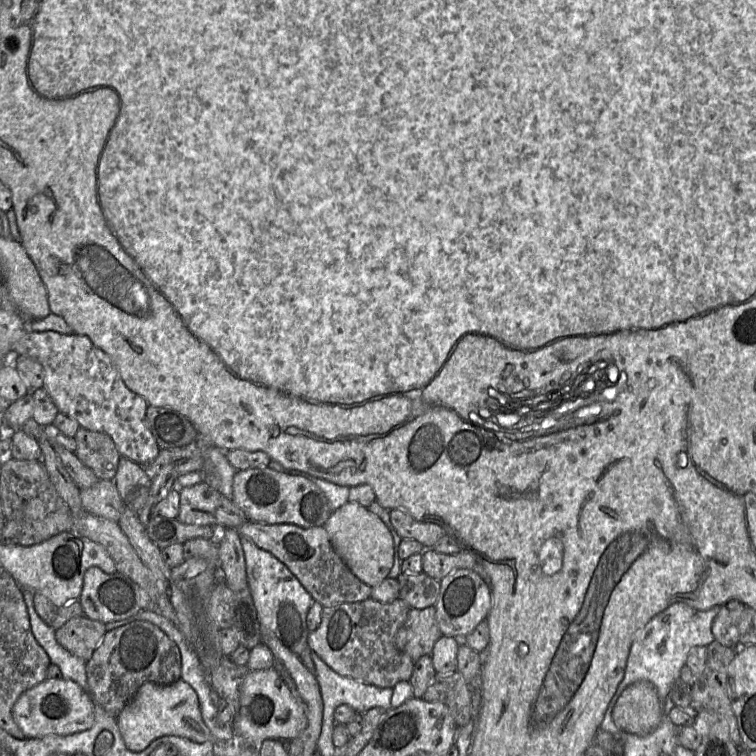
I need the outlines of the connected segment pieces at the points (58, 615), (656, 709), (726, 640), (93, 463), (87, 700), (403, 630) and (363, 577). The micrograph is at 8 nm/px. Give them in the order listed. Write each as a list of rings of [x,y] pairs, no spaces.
[[[33,592],[34,608],[41,620],[54,631],[74,617],[83,616],[79,601],[72,601],[64,606],[56,606],[45,596]]]
[[[638,681],[629,685],[617,699],[612,718],[622,733],[637,736],[652,733],[662,718],[661,704],[653,684]]]
[[[731,600],[720,607],[720,611],[712,624],[712,632],[716,641],[723,646],[738,650],[739,623],[745,605],[738,600]]]
[[[79,428],[76,436],[75,455],[99,479],[113,482],[121,455],[112,438],[102,432]]]
[[[65,679],[44,680],[23,692],[12,707],[12,716],[25,738],[67,736],[88,730],[94,724],[94,701],[87,690]]]
[[[430,606],[424,609],[411,608],[407,619],[394,637],[396,647],[410,656],[415,663],[424,655],[431,655],[435,642],[442,636],[436,620],[436,608]]]
[[[348,501],[333,511],[323,526],[335,552],[360,581],[373,588],[388,577],[394,563],[394,542],[378,515],[356,502]]]

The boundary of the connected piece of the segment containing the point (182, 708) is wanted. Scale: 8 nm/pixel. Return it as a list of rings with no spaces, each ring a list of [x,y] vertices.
[[[181,679],[169,685],[143,684],[116,716],[116,722],[125,746],[132,752],[141,752],[152,741],[164,736],[179,736],[197,743],[214,740],[203,722],[196,692]]]

